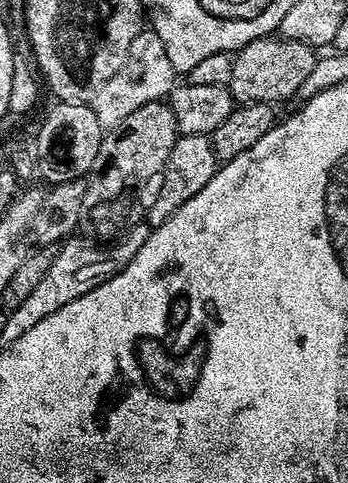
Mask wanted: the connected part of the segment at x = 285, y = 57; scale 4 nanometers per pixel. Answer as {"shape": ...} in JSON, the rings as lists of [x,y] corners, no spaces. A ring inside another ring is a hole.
{"shape":[[[280,35],[261,37],[238,49],[233,57],[229,94],[234,102],[242,105],[256,101],[278,103],[284,97],[296,98],[299,87],[303,87],[307,75],[311,75],[311,67],[315,67],[317,59],[314,46],[304,45],[302,41],[286,41]]]}

